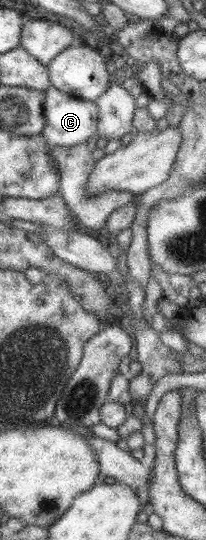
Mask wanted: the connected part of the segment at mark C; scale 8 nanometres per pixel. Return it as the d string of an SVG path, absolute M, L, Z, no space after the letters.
M50 86L44 90L42 105L44 123L40 133L43 134L47 145L69 149L71 146L92 141L95 137L98 112L94 102L71 96L68 92Z

